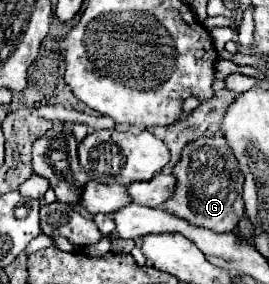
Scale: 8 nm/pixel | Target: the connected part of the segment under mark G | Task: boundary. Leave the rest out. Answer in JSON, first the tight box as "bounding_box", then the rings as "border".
{"bounding_box":[161,136,243,232],"border":[[[223,136],[199,138],[183,150],[181,162],[173,170],[179,186],[175,194],[161,206],[179,218],[187,218],[187,222],[195,226],[203,226],[215,232],[233,232],[237,230],[243,214],[243,174],[239,164],[223,140]]]}

